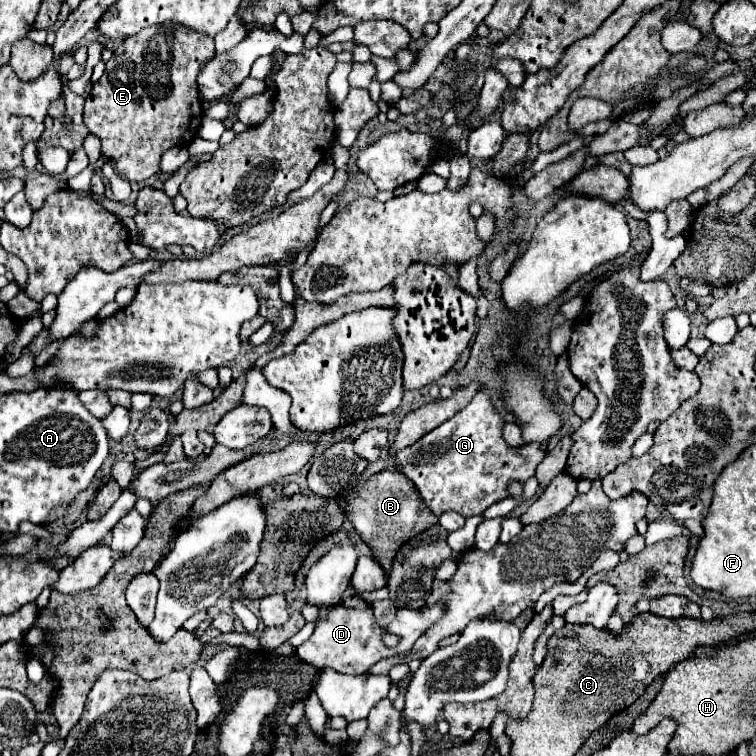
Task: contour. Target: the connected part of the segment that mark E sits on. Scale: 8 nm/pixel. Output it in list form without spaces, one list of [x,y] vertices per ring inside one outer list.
[[[154,24],[126,38],[106,62],[102,78],[92,86],[84,106],[86,128],[100,138],[102,156],[114,160],[116,172],[130,182],[144,182],[160,172],[160,158],[172,146],[188,146],[202,122],[204,108],[198,98],[196,76],[214,56],[214,38],[182,24]]]

